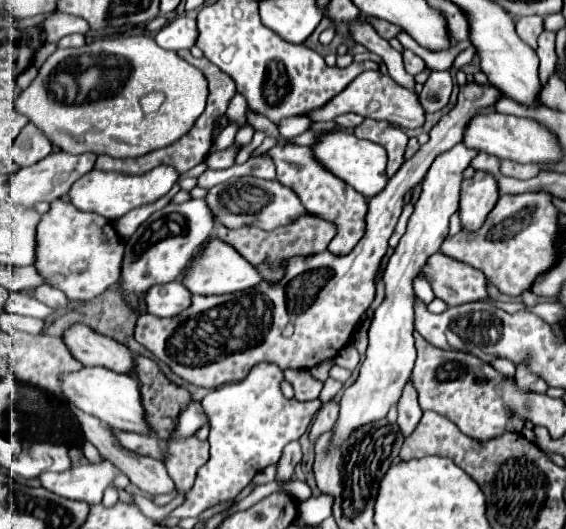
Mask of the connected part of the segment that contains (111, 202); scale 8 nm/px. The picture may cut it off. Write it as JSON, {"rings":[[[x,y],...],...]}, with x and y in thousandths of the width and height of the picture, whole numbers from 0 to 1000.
{"rings":[[[277,314],[249,333],[228,333],[217,325],[161,321],[125,352],[122,367],[125,367],[125,386],[133,393],[143,393],[143,401],[150,397],[150,401],[178,405],[189,416],[207,416],[242,389],[256,389],[256,386],[267,386],[267,382],[288,374],[306,355],[313,336],[316,336],[316,329],[306,314]]]}

